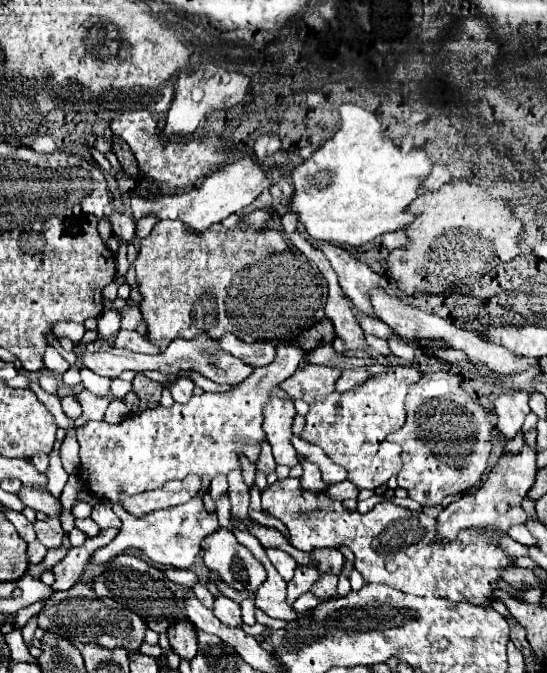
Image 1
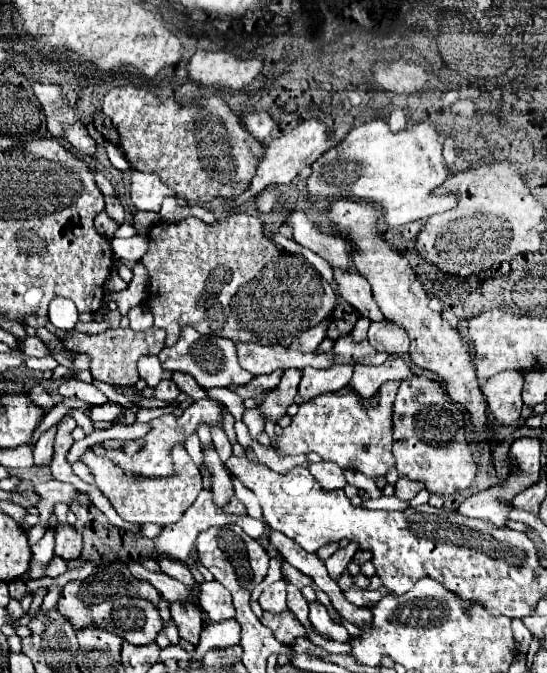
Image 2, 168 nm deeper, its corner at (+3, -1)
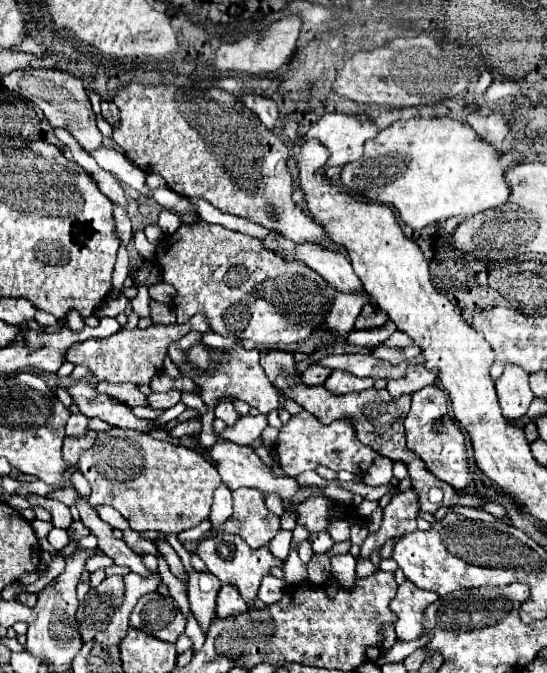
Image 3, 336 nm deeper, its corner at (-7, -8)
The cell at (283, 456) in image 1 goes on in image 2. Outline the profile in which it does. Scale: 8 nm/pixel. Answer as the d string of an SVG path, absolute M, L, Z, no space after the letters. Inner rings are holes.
M291 368L285 370L279 386L271 392L267 392L265 402L259 406L261 414L273 422L277 422L289 408L289 404L293 402L295 394L297 394L297 386L301 382L301 370L299 368Z

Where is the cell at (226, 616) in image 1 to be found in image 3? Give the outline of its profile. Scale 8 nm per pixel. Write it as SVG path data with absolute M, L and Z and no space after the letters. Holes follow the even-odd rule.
M223 585L219 595L217 595L217 617L227 619L227 617L235 617L241 615L249 609L249 605L243 601L243 597L239 595L239 591L233 585Z

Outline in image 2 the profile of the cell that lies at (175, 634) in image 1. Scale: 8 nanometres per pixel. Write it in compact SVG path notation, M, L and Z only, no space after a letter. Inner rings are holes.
M173 602L171 616L179 628L179 636L197 646L203 628L203 612L199 602Z

